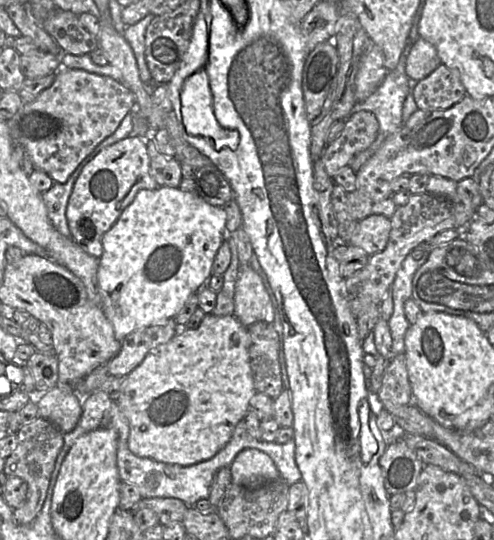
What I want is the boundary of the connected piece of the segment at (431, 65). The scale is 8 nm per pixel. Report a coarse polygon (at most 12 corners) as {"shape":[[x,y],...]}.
{"shape":[[420,37],[407,58],[406,73],[420,81],[443,63]]}

